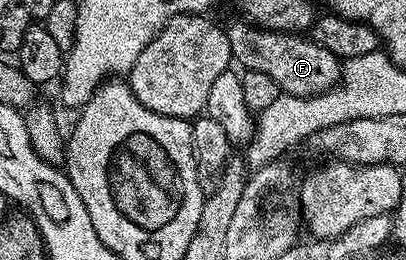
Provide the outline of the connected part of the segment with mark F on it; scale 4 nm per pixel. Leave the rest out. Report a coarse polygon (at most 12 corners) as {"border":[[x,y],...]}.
{"border":[[245,21],[225,32],[239,68],[279,92],[319,95],[342,78],[340,60],[305,34]]}

